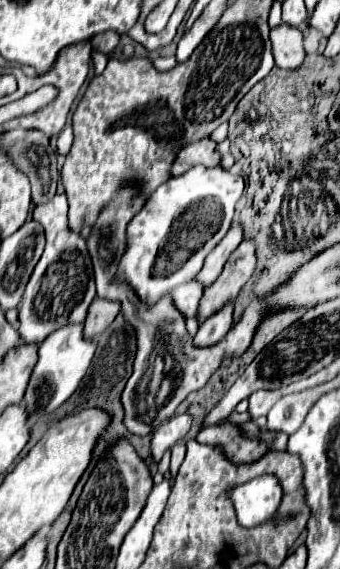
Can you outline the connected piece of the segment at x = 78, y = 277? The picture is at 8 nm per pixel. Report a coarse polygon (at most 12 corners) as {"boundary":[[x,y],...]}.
{"boundary":[[65,193],[36,207],[46,249],[18,303],[18,331],[40,343],[84,323],[96,297],[86,241]]}

